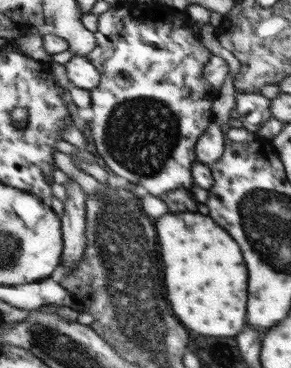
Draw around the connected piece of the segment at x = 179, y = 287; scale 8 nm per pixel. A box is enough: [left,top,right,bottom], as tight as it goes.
[159,213,247,337]

